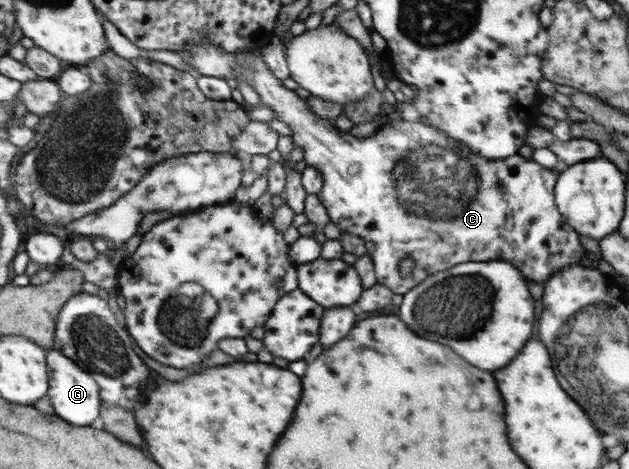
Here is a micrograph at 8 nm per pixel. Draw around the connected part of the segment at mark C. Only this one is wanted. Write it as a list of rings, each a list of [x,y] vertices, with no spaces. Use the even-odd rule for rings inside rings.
[[[205,42],[183,52],[186,60],[198,71],[198,76],[235,79],[236,84],[239,83],[240,54],[257,54],[254,64],[247,64],[244,69],[246,81],[250,81],[255,91],[258,91],[261,104],[274,110],[276,119],[290,127],[293,148],[301,148],[304,152],[302,161],[320,173],[323,183],[315,195],[325,208],[330,222],[341,232],[363,240],[366,255],[372,261],[376,283],[388,287],[392,293],[403,295],[427,276],[449,269],[457,263],[495,259],[495,251],[497,259],[511,261],[511,265],[519,269],[527,280],[541,283],[548,281],[560,267],[575,265],[586,257],[587,253],[579,242],[578,233],[571,229],[554,204],[554,185],[559,171],[547,169],[518,154],[488,160],[469,153],[463,143],[449,139],[449,136],[429,125],[404,121],[397,116],[387,125],[379,127],[373,135],[357,139],[347,132],[335,129],[329,119],[311,113],[305,99],[299,98],[293,90],[283,85],[282,79],[276,76],[264,60],[262,50],[228,52],[223,46]],[[405,258],[411,258],[414,266],[406,276],[402,276],[399,262]]]

